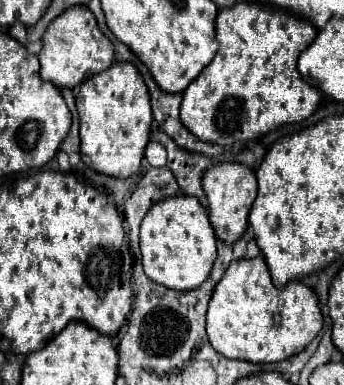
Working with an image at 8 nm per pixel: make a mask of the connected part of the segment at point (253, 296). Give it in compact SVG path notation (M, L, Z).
M259 255L255 259L233 261L223 279L215 285L209 311L207 311L207 335L211 345L229 359L245 359L251 363L277 363L295 353L301 353L321 331L323 315L319 307L319 297L303 285L301 281L289 281L285 287L275 287L267 269L265 259Z

